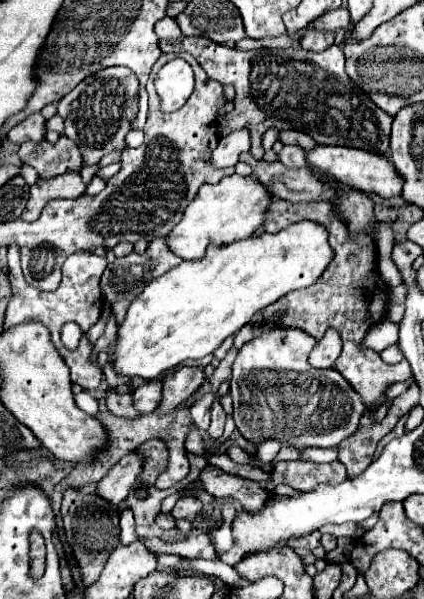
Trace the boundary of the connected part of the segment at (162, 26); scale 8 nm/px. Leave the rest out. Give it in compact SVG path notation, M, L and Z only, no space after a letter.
M165 17L155 25L155 33L159 39L179 39L181 37L181 29L175 23L173 17Z

